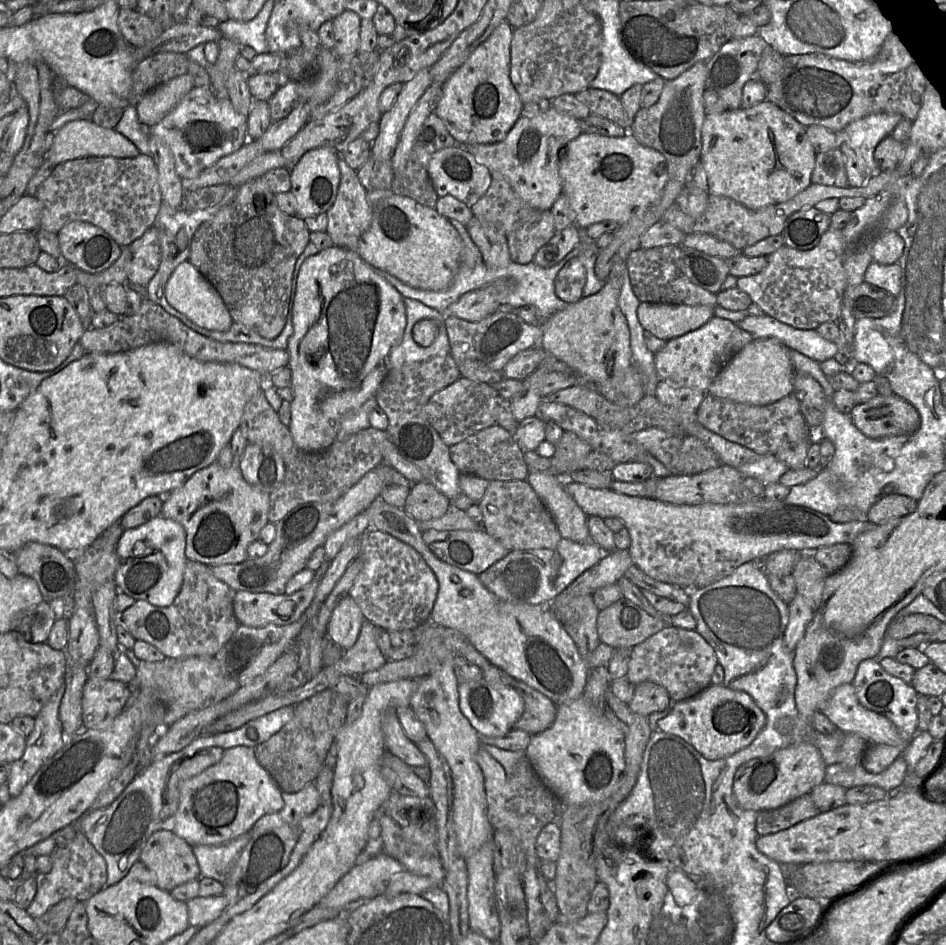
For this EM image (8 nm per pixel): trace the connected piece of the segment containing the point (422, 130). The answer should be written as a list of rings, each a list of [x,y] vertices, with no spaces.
[[[432,83],[408,116],[391,157],[394,179],[392,194],[409,197],[421,205],[435,208],[439,198],[428,175],[428,163],[438,151],[458,145],[444,123],[434,112],[442,96],[444,84]]]

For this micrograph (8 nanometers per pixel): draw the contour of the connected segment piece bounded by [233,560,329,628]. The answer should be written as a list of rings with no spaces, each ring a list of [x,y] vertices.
[[[325,560],[315,572],[314,581],[293,594],[275,595],[271,593],[258,593],[237,591],[233,599],[233,611],[241,625],[250,627],[265,627],[267,625],[285,626],[296,622],[304,614],[314,599],[315,592],[326,574],[329,561]]]

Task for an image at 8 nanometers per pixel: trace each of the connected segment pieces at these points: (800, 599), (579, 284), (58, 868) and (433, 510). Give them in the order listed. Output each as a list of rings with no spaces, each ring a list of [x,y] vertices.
[[[795,594],[789,604],[789,621],[784,634],[784,644],[788,650],[795,650],[817,611],[817,607],[811,607],[803,596]]]
[[[574,257],[565,263],[555,278],[556,295],[567,304],[577,302],[582,298],[585,283],[585,267],[577,257]]]
[[[82,832],[64,848],[56,848],[52,855],[52,868],[47,873],[35,873],[37,890],[27,913],[36,919],[43,915],[54,904],[65,898],[74,898],[85,902],[104,888],[107,880],[107,866],[104,858],[97,852]]]
[[[422,481],[412,484],[404,510],[421,523],[441,518],[451,506],[452,502],[434,485]]]

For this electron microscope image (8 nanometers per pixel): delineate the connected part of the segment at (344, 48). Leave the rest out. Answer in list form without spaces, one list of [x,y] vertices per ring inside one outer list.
[[[351,9],[331,19],[335,35],[334,52],[339,58],[352,57],[359,51],[361,20]]]

